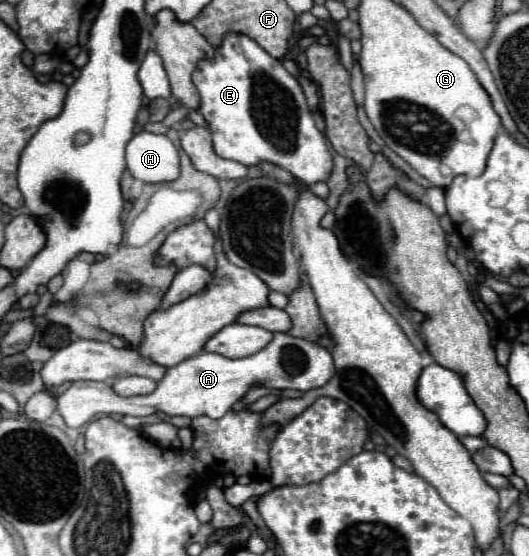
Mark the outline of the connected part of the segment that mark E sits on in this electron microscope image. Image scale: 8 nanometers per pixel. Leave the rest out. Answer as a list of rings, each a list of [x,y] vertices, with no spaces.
[[[227,32],[221,46],[215,48],[213,58],[199,60],[193,72],[193,84],[199,92],[199,112],[203,114],[207,128],[213,138],[213,148],[221,158],[241,162],[245,166],[257,162],[271,162],[291,172],[301,182],[325,182],[331,174],[331,154],[323,134],[313,122],[313,114],[307,106],[307,98],[301,90],[301,84],[291,76],[285,66],[265,52],[255,40],[245,34]]]

